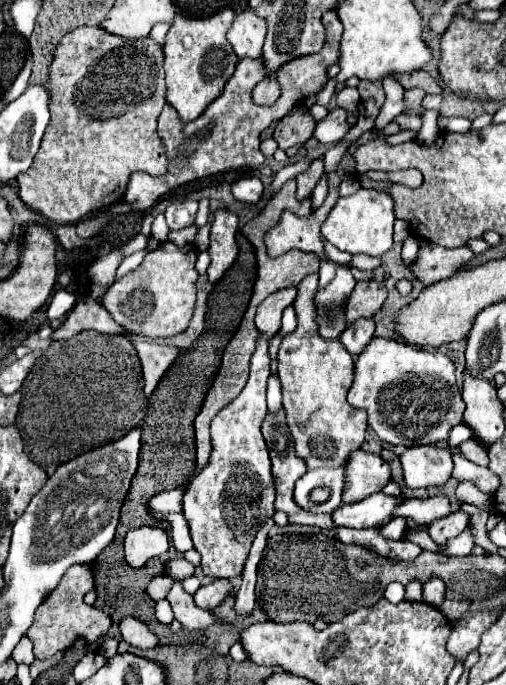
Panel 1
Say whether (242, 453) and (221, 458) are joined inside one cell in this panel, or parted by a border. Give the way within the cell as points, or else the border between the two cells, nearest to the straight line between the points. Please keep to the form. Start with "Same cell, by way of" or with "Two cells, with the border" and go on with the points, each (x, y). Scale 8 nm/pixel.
Same cell, by way of (231, 457)

